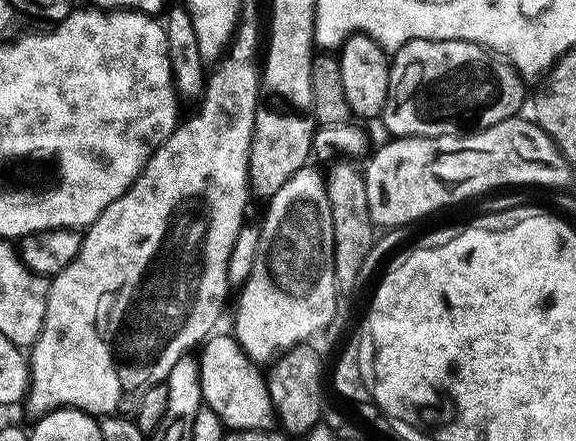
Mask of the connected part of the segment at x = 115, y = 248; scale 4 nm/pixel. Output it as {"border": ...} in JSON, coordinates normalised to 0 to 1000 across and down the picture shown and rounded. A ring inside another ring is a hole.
{"border":[[[420,116],[406,134],[389,138],[391,134],[377,150],[380,156],[373,166],[363,168],[358,206],[347,229],[351,249],[345,252],[344,265],[323,279],[319,274],[304,290],[300,306],[260,354],[247,383],[247,395],[220,424],[215,442],[188,460],[188,469],[181,469],[175,488],[142,528],[142,558],[132,587],[125,587],[125,596],[118,596],[111,615],[92,621],[80,689],[80,721],[66,776],[49,800],[52,871],[42,902],[42,921],[45,918],[49,934],[59,937],[61,948],[89,937],[94,927],[137,927],[142,937],[158,939],[170,950],[224,939],[247,909],[248,891],[255,891],[266,873],[286,866],[299,832],[306,832],[306,814],[325,807],[342,773],[356,776],[373,753],[372,735],[392,692],[392,662],[401,653],[396,642],[396,596],[403,560],[410,551],[413,526],[424,517],[420,490],[427,483],[427,447],[431,449],[434,438],[431,361],[451,200],[450,159],[444,147],[441,152],[434,143],[427,118]]]}

